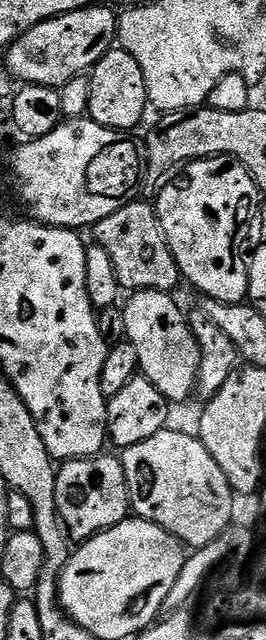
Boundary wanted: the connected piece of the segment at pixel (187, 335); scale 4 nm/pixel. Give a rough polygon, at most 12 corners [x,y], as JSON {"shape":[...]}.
{"shape":[[134,291],[125,338],[140,374],[194,398],[201,347],[172,294]]}

